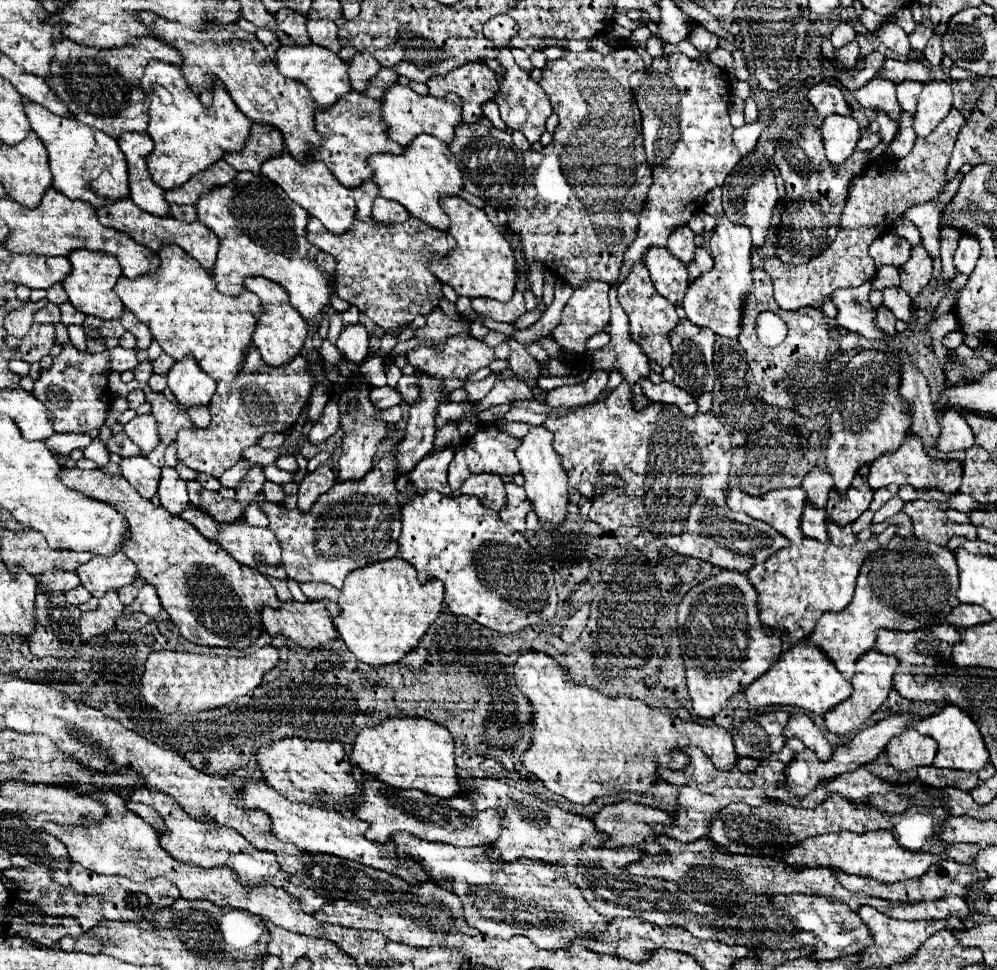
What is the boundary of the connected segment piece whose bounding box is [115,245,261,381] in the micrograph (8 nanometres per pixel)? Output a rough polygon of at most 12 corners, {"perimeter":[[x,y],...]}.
{"perimeter":[[177,245],[115,295],[167,355],[231,381],[259,297],[217,293]]}

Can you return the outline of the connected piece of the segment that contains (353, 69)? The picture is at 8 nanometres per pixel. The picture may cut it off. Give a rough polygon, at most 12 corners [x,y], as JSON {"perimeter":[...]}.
{"perimeter":[[357,53],[347,71],[355,91],[379,71],[369,53]]}

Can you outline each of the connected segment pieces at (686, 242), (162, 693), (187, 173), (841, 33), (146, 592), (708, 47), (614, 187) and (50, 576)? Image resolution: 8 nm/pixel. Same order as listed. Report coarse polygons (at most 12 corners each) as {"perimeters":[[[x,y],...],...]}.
{"perimeters":[[[689,225],[675,229],[667,249],[681,261],[691,263],[695,255],[695,233]],[[279,649],[247,657],[155,651],[141,693],[199,713],[261,685]],[[149,61],[147,167],[161,189],[183,185],[227,151],[251,121],[227,91],[211,107],[177,65]],[[849,23],[835,25],[829,41],[835,49],[855,40]],[[143,585],[137,599],[149,619],[161,615],[153,585]],[[701,23],[691,25],[687,41],[699,51],[711,53],[719,37]],[[633,47],[565,51],[507,209],[527,263],[617,283],[651,185]],[[63,569],[37,577],[45,591],[69,591],[79,585],[77,573]]]}

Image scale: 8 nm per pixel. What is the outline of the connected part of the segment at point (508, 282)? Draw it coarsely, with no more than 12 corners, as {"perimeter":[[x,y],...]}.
{"perimeter":[[443,197],[457,241],[431,273],[457,295],[509,301],[515,255],[485,211]]}

